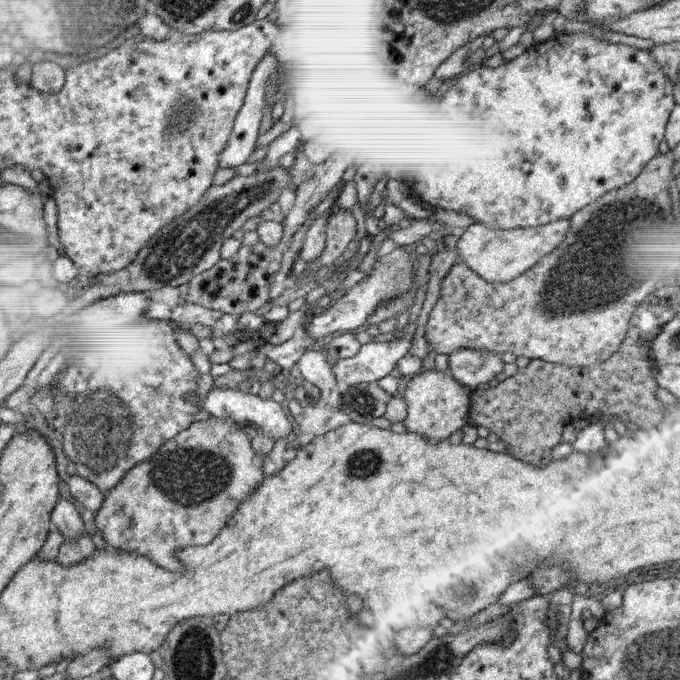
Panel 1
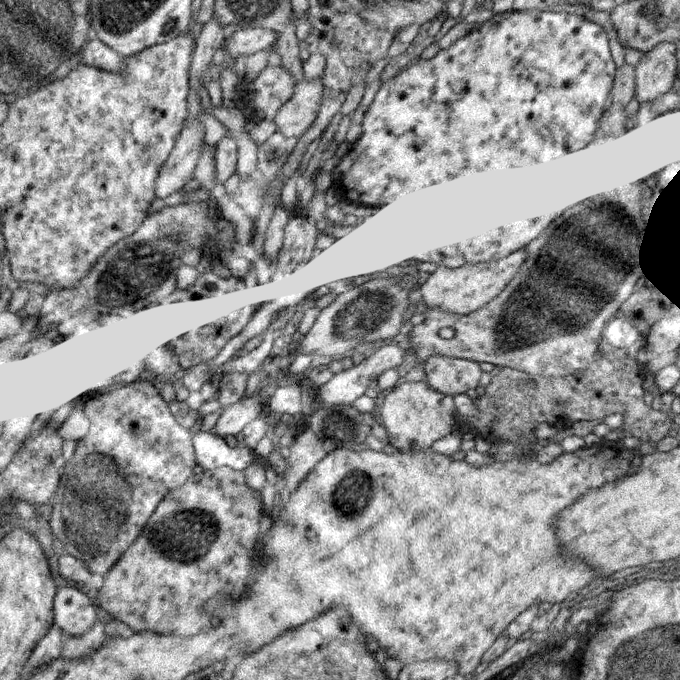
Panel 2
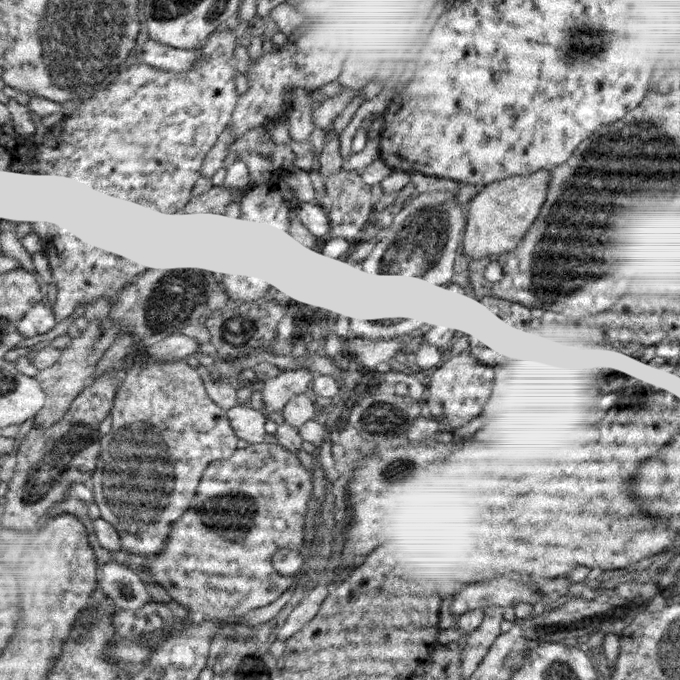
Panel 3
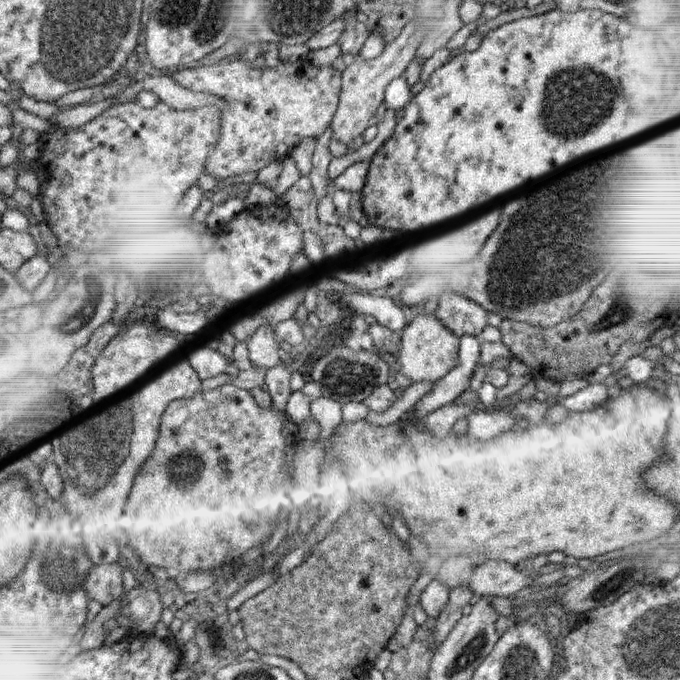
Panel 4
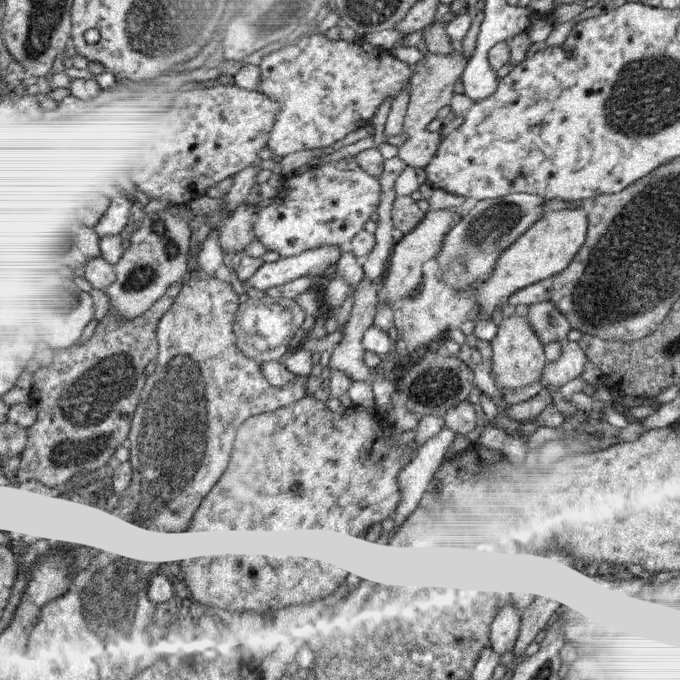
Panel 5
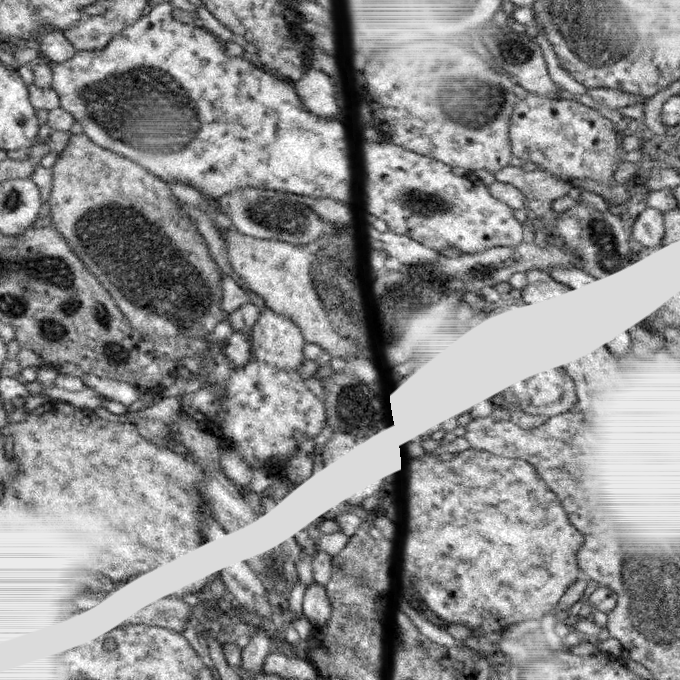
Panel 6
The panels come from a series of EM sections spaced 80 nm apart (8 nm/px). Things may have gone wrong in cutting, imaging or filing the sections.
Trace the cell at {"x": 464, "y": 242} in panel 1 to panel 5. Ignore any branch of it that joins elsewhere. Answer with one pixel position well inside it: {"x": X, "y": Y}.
{"x": 545, "y": 248}

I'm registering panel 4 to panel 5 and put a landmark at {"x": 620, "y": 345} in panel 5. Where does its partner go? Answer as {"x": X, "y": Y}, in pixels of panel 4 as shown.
{"x": 540, "y": 326}

